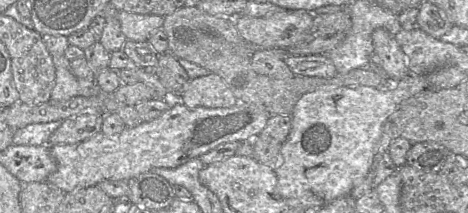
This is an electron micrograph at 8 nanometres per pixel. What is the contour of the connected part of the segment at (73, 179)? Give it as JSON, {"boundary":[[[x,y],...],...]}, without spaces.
{"boundary":[[[238,100],[236,105],[222,108],[188,107],[182,103],[176,103],[158,118],[142,122],[135,127],[125,127],[119,134],[108,136],[99,132],[77,144],[50,146],[50,153],[57,163],[57,169],[48,176],[46,181],[65,193],[70,193],[81,188],[95,186],[103,180],[127,181],[157,167],[175,168],[221,144],[253,140],[262,132],[270,116],[263,106]]]}

